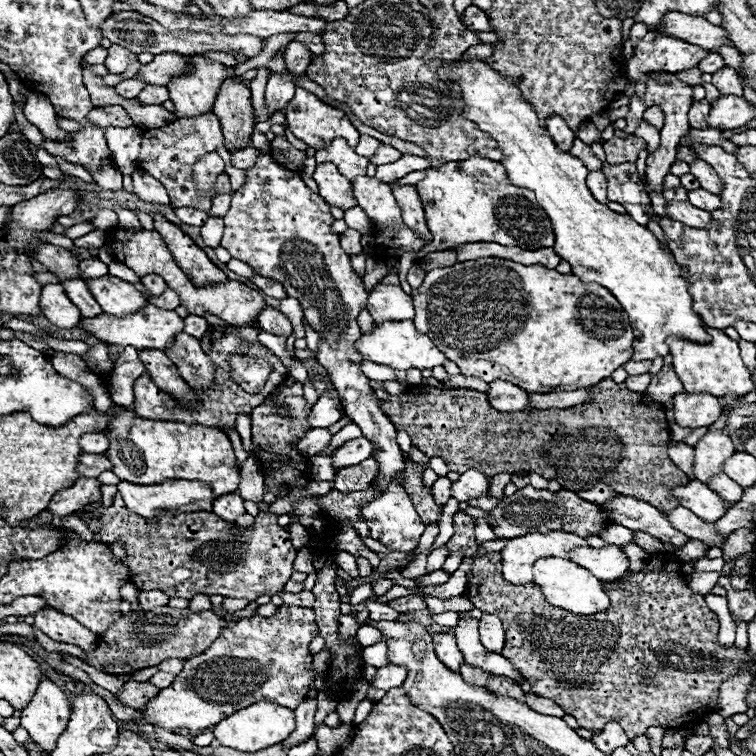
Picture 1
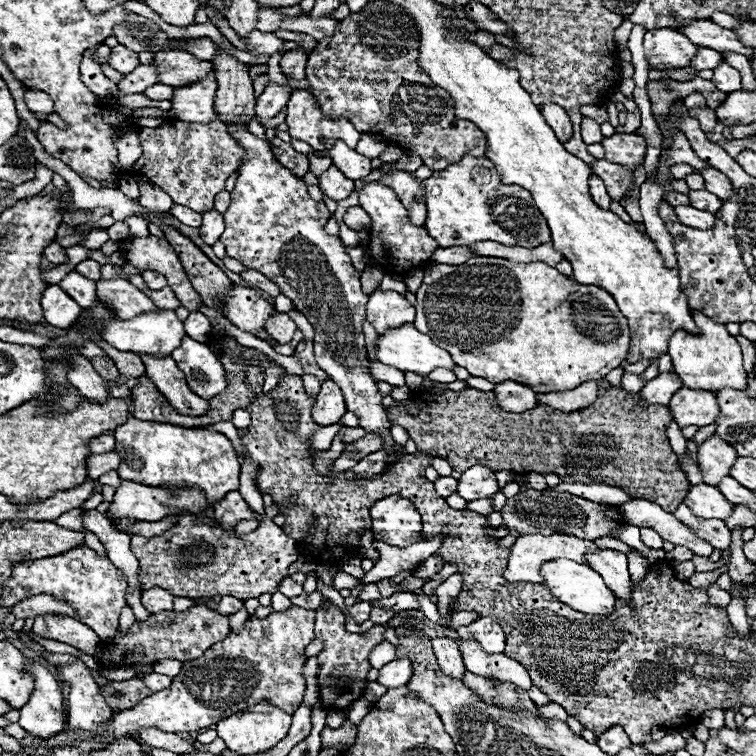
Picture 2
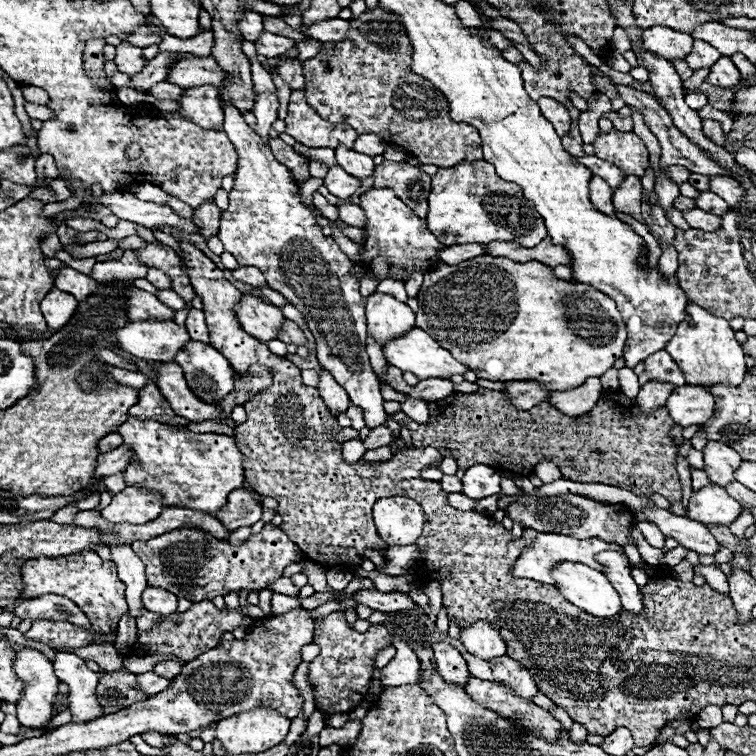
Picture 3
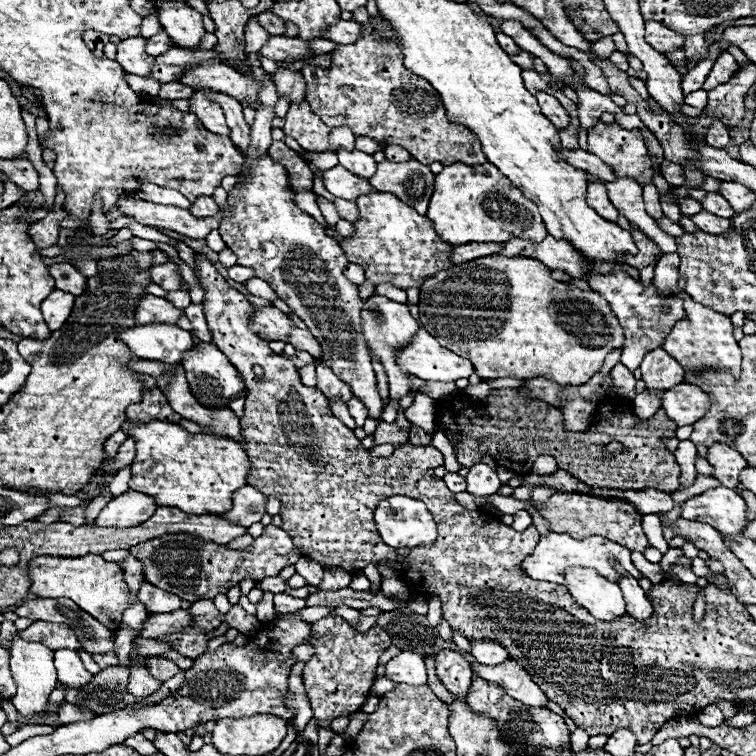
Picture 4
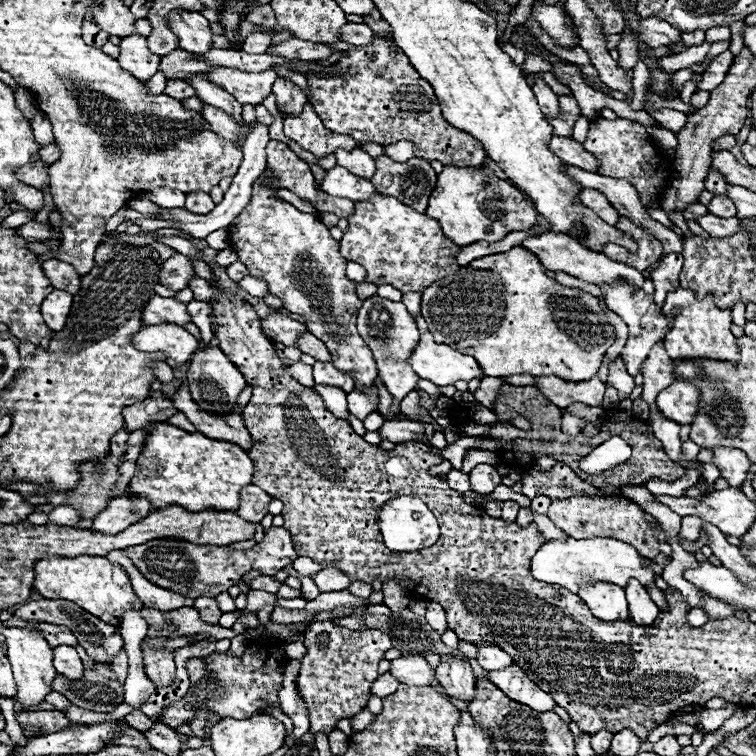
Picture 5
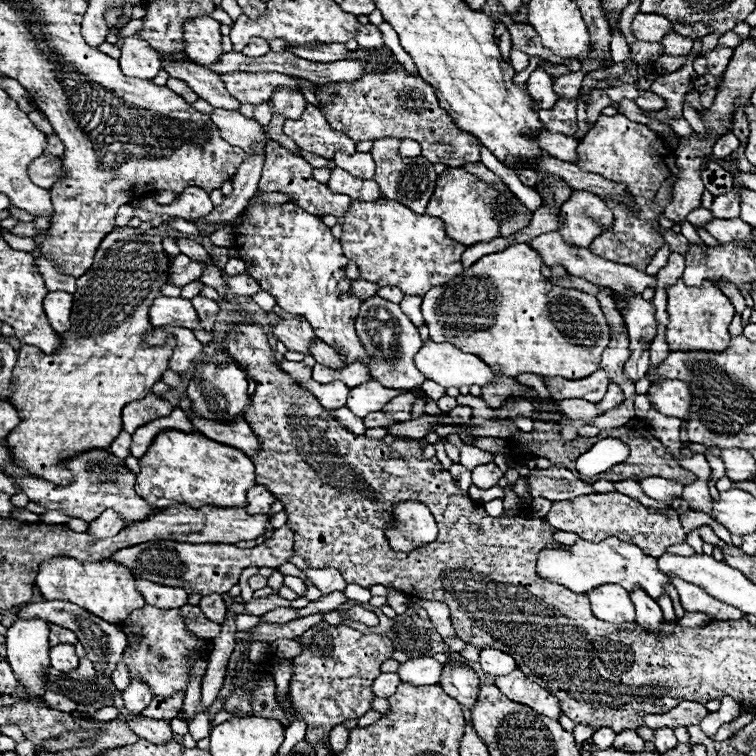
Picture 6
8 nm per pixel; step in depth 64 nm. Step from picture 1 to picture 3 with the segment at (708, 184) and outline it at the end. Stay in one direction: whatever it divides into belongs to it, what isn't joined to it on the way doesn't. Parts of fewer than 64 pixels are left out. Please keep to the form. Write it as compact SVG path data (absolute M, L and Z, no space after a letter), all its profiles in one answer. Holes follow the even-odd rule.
M710 176L710 190L724 198L730 206L738 206L744 196L744 188L740 186L740 182L728 176Z

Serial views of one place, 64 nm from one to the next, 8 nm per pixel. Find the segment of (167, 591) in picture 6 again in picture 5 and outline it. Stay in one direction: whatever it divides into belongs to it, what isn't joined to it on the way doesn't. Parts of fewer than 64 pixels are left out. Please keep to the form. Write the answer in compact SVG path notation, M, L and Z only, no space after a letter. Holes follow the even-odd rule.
M122 550L108 552L106 558L108 558L110 562L118 562L118 564L124 566L124 570L128 572L128 576L130 576L130 580L132 580L134 592L136 592L136 596L142 600L144 606L154 608L154 610L160 610L160 612L170 612L170 610L178 610L178 608L184 606L184 596L182 596L182 594L164 590L164 588L148 582L148 580L132 566L132 562L124 556Z

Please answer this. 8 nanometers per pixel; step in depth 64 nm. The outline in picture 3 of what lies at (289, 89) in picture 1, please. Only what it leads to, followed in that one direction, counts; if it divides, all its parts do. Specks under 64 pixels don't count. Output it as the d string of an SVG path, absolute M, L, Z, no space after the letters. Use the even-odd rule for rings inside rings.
M264 92L256 98L256 104L254 104L254 116L258 120L256 124L256 132L268 140L268 130L272 128L274 120L276 120L276 114L278 114L278 106L280 106L280 100L278 100L278 92Z

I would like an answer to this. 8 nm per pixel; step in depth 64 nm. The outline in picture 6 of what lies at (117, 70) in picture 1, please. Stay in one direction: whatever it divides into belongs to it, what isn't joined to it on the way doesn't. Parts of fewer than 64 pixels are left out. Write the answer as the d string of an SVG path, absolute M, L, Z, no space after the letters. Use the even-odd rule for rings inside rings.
M128 36L122 42L122 56L120 56L120 68L124 74L152 80L160 72L160 54L148 46L142 38Z

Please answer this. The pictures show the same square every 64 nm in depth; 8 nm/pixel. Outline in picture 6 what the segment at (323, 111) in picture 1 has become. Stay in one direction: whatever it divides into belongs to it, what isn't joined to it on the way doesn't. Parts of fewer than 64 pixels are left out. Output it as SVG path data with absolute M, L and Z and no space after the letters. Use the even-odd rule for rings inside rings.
M308 104L300 120L286 120L284 134L290 136L298 148L314 152L322 158L332 158L336 150L346 154L356 152L356 142L338 130L332 130L320 110Z

